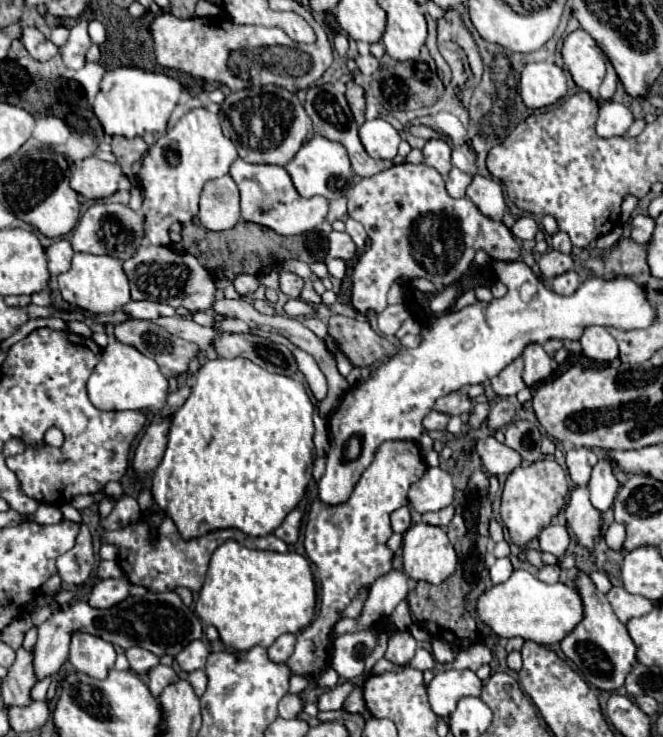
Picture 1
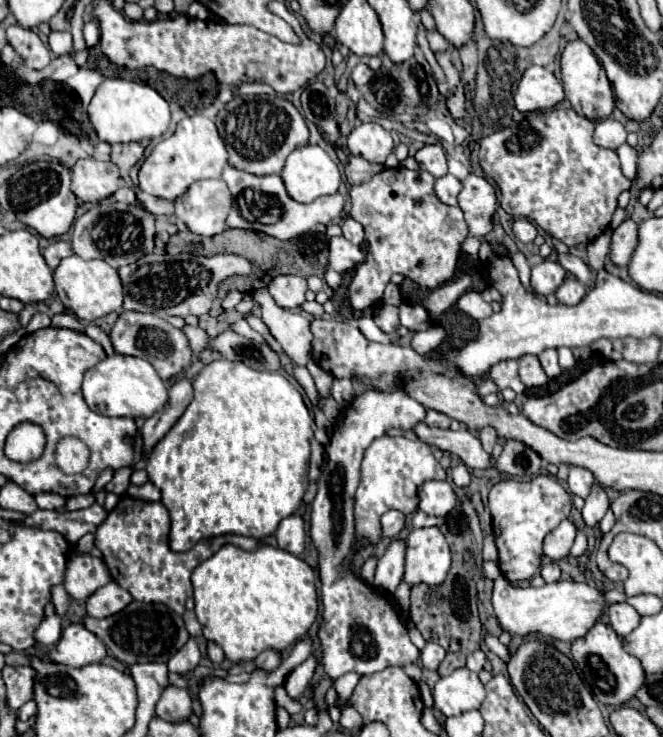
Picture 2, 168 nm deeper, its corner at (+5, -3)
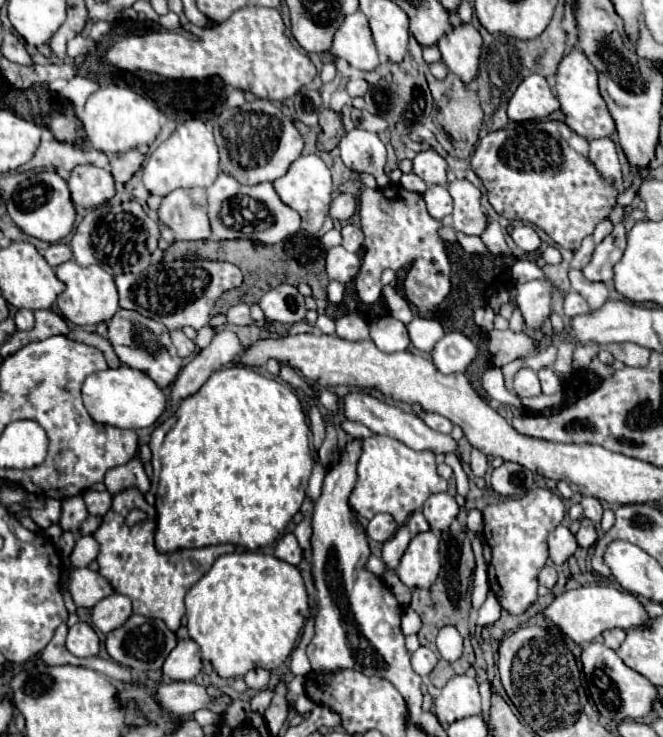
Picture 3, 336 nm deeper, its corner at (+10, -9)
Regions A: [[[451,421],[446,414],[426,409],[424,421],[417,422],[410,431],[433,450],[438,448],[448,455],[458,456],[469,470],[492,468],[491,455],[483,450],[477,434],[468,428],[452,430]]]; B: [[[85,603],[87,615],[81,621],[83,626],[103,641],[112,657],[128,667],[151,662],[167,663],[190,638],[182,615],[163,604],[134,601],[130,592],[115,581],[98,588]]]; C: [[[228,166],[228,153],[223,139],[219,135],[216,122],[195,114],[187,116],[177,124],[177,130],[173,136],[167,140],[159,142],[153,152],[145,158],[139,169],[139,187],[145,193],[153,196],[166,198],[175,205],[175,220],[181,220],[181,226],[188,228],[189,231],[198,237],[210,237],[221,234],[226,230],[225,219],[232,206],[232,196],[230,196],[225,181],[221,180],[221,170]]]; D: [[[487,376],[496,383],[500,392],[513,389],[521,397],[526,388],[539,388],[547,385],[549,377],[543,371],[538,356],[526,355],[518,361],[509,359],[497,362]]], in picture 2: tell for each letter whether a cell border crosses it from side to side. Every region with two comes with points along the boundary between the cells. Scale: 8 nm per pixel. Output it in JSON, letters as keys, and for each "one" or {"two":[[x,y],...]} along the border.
{"A":{"two":[[423,421],[430,426],[449,429]]},"B":{"two":[[133,601],[116,613],[100,619],[87,615]]},"C":{"two":[[220,179],[206,178],[194,181],[174,200],[174,203]]},"D":{"two":[[518,361],[518,378],[526,387]]}}

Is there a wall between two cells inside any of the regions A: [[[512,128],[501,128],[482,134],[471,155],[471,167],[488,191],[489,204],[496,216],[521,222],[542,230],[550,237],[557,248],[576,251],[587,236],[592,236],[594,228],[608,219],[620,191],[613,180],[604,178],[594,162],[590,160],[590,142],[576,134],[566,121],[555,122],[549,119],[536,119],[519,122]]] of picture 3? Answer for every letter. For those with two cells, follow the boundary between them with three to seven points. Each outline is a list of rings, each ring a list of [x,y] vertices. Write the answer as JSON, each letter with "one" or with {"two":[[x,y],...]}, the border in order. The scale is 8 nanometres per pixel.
{"A":"one"}

